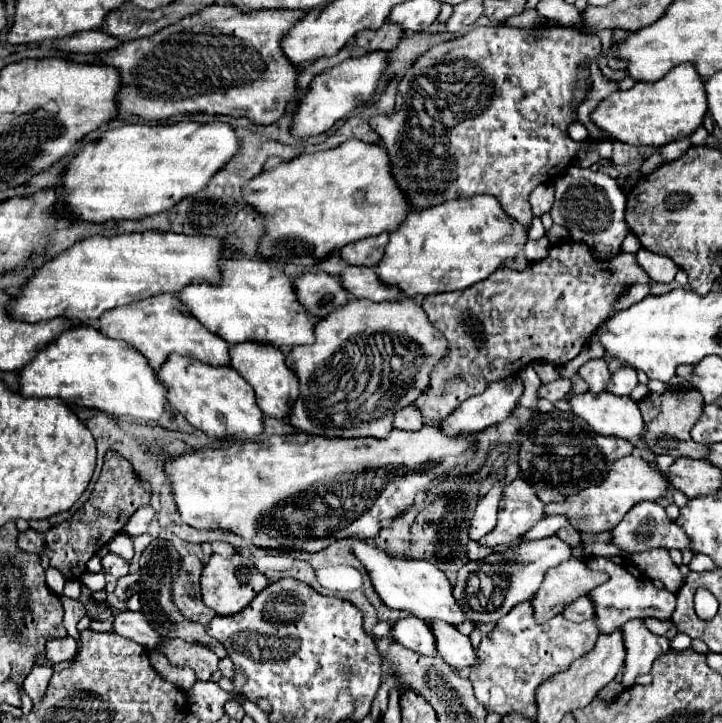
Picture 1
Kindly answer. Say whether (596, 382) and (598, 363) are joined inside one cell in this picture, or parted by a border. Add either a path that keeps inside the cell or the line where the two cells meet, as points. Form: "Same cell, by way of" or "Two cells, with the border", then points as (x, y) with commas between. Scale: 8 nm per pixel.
Same cell, by way of (596, 373)

